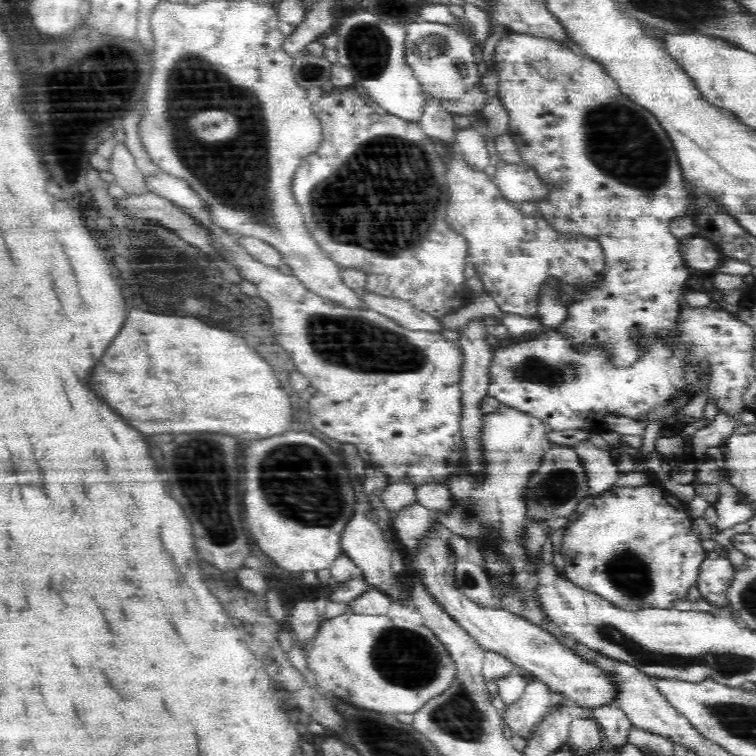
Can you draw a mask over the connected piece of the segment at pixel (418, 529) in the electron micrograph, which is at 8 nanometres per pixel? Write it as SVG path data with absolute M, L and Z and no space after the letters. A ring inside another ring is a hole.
M416 504L402 508L398 518L394 520L392 529L410 551L414 550L415 540L422 536L423 530L426 530L432 514L435 512Z

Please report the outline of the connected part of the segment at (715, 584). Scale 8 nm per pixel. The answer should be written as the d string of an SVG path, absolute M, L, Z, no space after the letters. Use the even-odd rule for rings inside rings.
M725 550L705 551L697 578L699 600L704 600L718 611L729 610L727 592L736 569Z

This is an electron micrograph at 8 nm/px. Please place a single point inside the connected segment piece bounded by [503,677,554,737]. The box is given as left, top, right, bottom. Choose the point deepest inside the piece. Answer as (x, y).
(522, 717)

